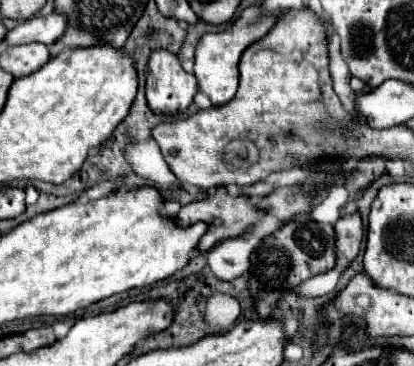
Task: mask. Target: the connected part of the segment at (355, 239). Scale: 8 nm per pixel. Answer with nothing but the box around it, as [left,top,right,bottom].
[334,213,364,261]

